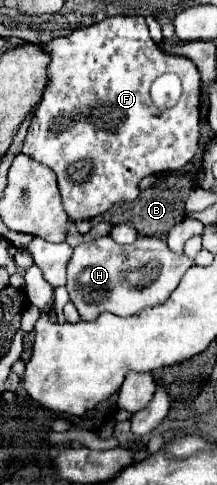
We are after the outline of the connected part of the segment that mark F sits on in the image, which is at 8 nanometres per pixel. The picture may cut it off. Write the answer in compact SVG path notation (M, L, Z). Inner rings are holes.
M110 16L68 36L50 40L42 48L50 54L48 86L28 128L22 152L56 172L64 210L70 220L86 220L106 212L116 202L134 200L138 196L138 182L144 176L180 170L194 158L200 138L200 72L192 60L162 52L150 38L144 16ZM164 72L178 74L184 92L176 106L158 110L150 98L150 84Z

